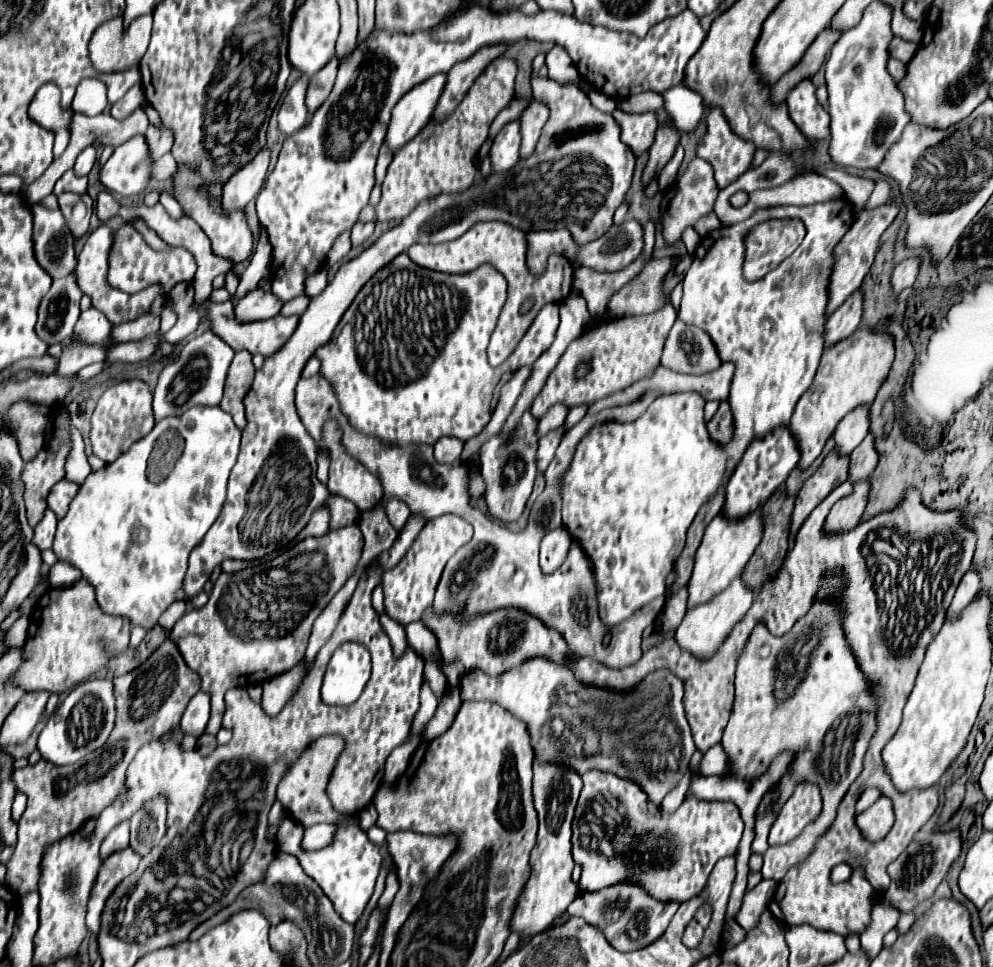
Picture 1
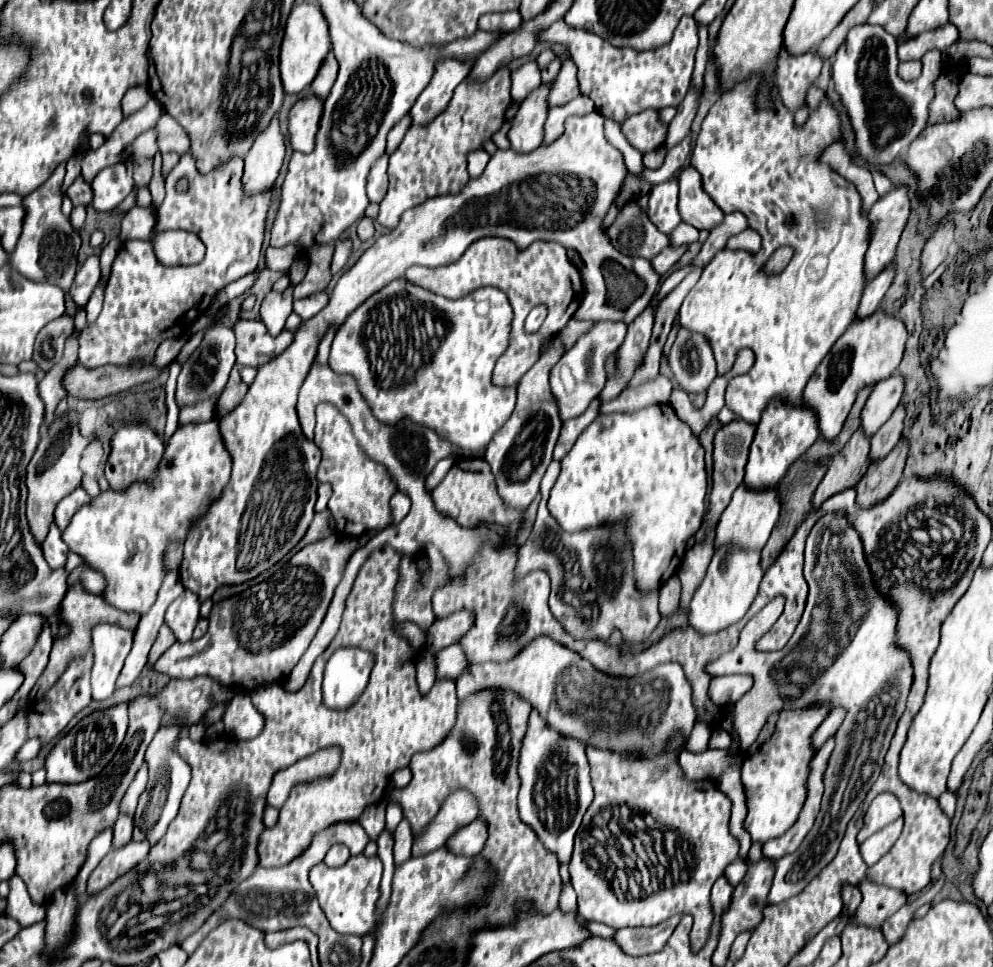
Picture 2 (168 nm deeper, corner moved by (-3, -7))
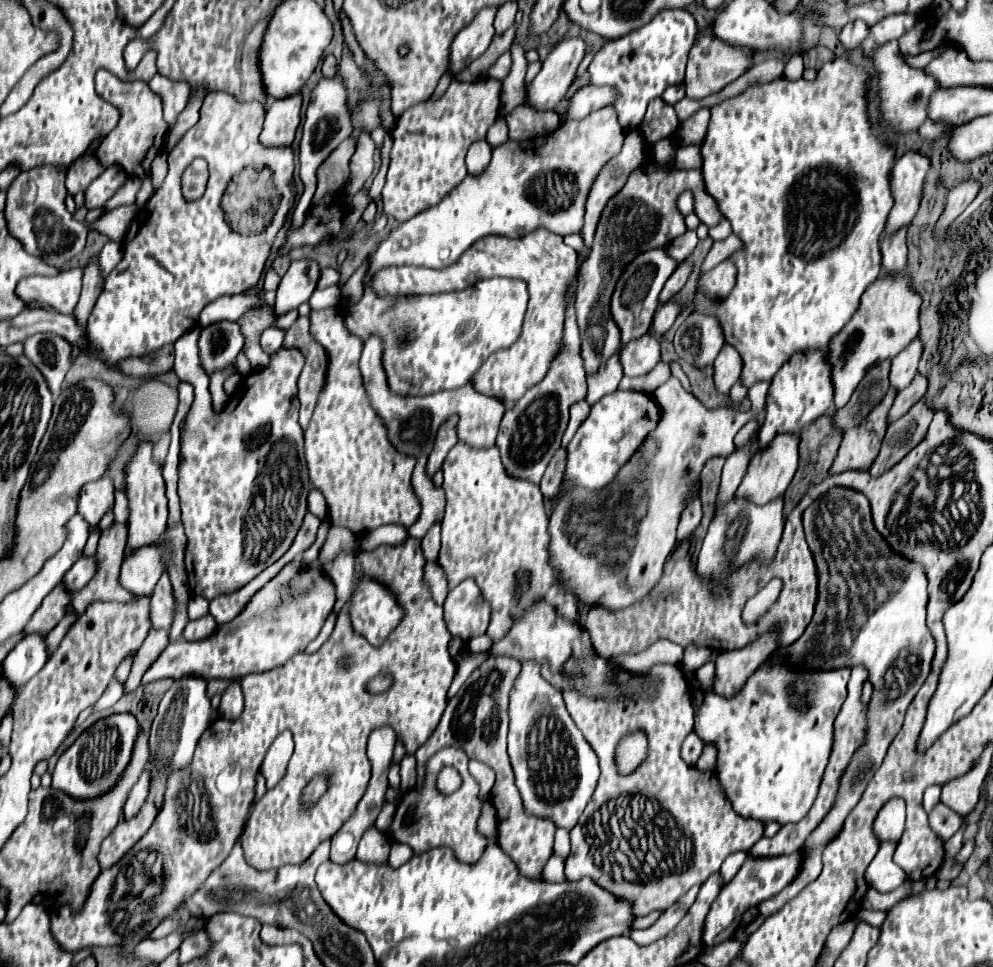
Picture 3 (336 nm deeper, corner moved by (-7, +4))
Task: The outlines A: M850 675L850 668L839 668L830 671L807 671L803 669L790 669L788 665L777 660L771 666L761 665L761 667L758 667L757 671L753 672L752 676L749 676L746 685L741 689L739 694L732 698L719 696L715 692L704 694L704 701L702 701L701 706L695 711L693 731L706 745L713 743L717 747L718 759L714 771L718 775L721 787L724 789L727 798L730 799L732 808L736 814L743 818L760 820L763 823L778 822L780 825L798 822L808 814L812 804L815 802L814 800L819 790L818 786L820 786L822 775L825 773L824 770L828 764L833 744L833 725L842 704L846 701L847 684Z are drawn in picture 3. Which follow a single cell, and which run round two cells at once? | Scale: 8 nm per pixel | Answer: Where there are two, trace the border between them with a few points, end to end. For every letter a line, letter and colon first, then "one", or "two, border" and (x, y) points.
A: one

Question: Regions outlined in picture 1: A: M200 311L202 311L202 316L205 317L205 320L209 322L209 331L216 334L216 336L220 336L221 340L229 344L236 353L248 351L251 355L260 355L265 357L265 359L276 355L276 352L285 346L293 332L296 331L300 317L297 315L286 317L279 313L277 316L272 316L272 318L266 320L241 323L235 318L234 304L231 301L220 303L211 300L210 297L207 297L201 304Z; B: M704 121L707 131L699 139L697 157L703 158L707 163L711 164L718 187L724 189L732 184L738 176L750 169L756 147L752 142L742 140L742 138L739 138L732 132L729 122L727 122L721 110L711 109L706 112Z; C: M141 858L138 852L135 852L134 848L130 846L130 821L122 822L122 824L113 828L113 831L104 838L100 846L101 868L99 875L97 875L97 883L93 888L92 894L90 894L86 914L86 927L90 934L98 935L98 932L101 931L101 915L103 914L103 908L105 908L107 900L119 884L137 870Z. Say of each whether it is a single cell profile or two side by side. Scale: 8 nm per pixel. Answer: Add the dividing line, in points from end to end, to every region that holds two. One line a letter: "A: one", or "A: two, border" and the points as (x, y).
A: one
B: one
C: two, border (129, 846), (113, 852), (101, 862)

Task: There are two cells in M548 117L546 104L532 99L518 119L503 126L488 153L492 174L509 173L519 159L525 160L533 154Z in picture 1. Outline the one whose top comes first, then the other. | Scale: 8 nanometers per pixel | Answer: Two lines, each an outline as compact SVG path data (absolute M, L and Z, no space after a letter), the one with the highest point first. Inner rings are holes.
M532 99L518 117L521 133L520 159L529 158L536 149L543 126L549 117L546 104Z
M518 119L503 126L488 153L492 174L505 174L513 169L520 159L521 133Z

